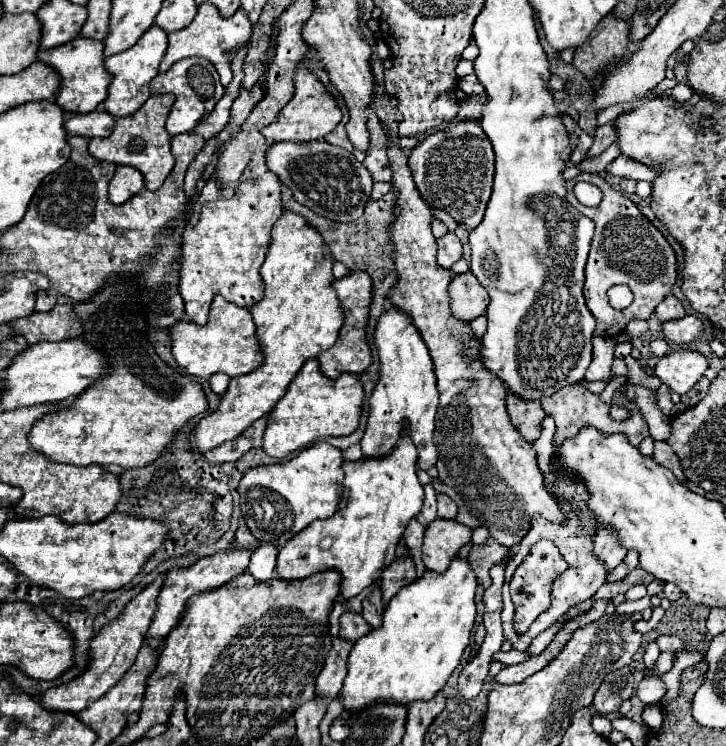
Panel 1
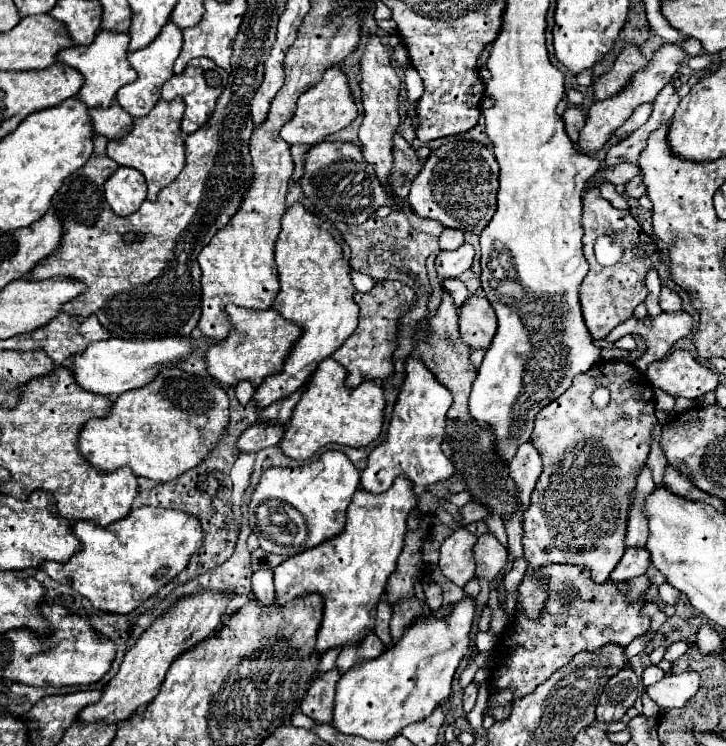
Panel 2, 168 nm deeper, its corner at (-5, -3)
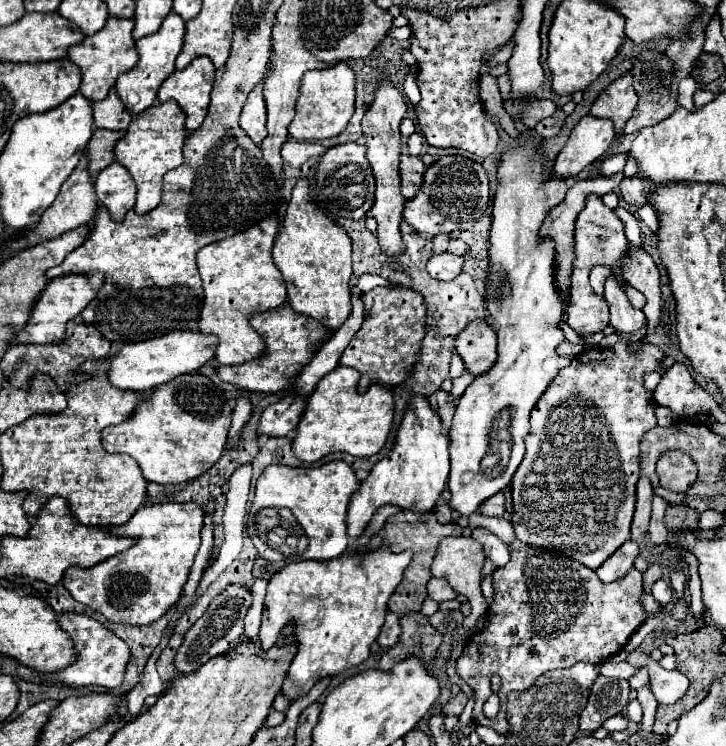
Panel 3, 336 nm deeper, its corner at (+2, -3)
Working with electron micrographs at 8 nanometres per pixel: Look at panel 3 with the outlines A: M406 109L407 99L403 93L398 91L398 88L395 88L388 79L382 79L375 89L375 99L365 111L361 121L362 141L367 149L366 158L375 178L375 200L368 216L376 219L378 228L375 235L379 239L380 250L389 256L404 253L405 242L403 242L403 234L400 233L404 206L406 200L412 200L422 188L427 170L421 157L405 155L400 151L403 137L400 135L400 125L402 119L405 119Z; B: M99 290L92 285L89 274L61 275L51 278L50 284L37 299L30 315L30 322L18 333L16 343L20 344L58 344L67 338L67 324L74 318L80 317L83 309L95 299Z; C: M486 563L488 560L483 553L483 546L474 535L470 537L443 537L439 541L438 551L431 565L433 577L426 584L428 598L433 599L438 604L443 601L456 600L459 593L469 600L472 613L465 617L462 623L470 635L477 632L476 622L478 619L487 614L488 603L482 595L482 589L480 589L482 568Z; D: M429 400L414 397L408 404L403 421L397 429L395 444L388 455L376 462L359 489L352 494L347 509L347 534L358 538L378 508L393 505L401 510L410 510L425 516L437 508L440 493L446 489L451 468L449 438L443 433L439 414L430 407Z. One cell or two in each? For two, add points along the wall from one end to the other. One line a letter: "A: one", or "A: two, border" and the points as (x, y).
A: two, border (403, 154), (399, 162), (400, 191), (406, 199)
B: one
C: two, border (433, 577), (442, 577), (458, 593)
D: one

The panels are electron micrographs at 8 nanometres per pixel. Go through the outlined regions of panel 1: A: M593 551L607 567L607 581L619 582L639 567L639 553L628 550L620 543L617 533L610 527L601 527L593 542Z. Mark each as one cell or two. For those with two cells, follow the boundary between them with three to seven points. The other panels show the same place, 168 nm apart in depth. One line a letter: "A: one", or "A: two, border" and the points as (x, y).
A: two, border (628, 550), (615, 568), (608, 571)

